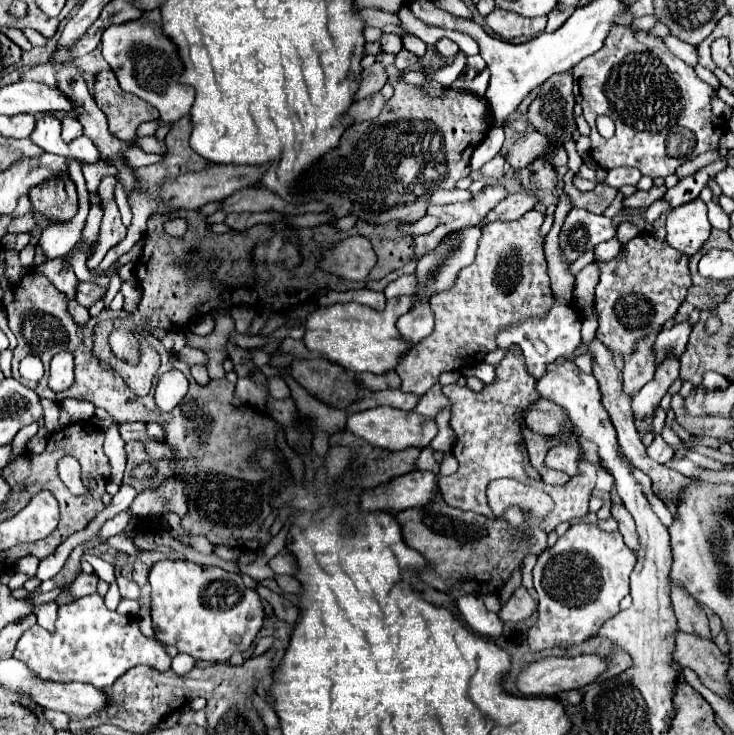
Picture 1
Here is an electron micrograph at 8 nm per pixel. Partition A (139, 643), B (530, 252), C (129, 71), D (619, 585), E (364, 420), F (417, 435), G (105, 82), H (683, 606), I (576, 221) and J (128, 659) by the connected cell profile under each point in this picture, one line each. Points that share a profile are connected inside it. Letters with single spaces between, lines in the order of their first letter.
A J
B
C
D
E F
G
H
I

